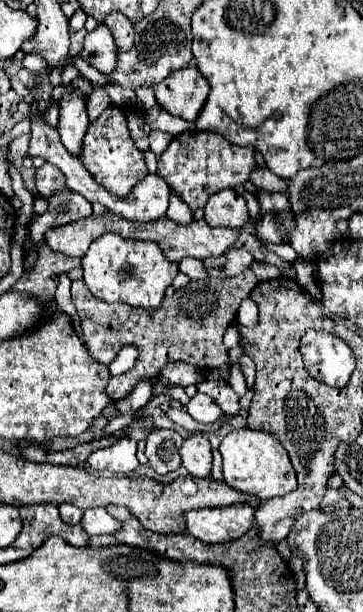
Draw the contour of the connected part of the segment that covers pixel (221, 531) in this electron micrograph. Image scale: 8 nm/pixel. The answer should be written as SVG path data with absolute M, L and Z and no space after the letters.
M233 504L225 508L199 508L185 512L191 536L207 544L223 544L241 538L253 526L253 506Z

